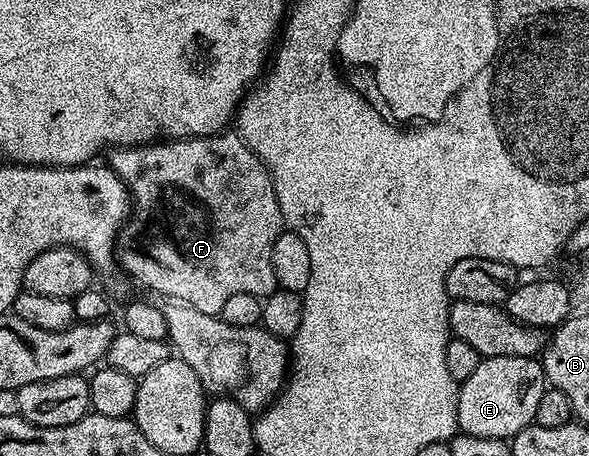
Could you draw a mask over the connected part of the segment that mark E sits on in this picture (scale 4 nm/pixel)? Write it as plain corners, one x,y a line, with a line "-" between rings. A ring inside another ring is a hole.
523,356
482,358
479,368
475,368
474,374
467,376
467,380
460,383
457,392
458,431
471,436
512,440
519,432
534,425
535,408
539,408
539,396
543,396
545,389
547,389
545,370
537,358
524,358

